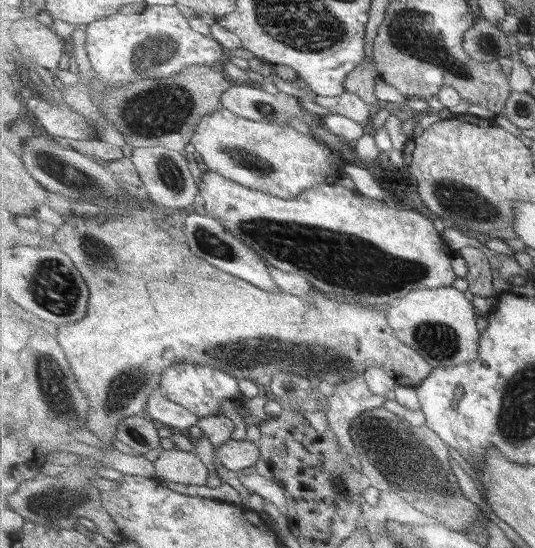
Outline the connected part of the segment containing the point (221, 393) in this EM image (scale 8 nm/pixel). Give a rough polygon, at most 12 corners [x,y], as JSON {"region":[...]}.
{"region":[[177,362],[159,392],[203,418],[241,393],[239,378]]}

